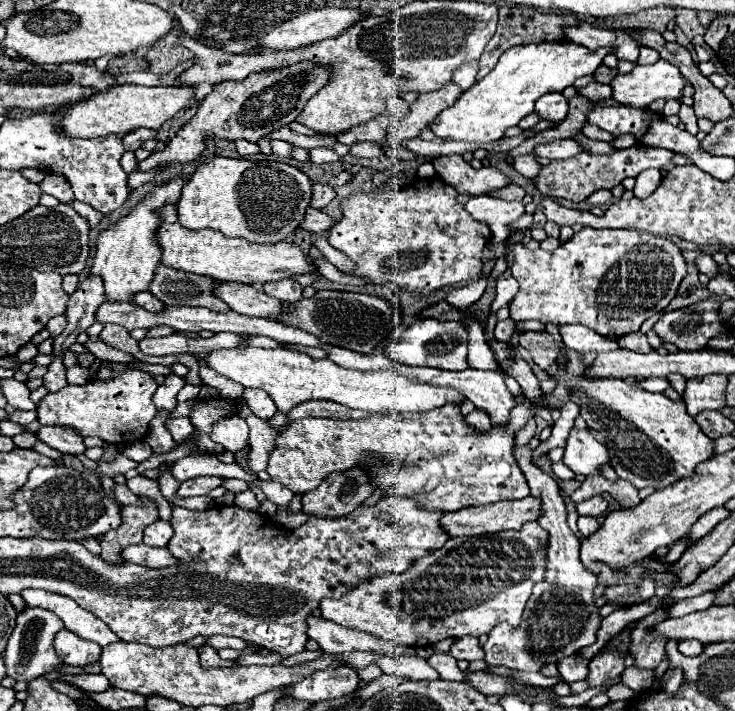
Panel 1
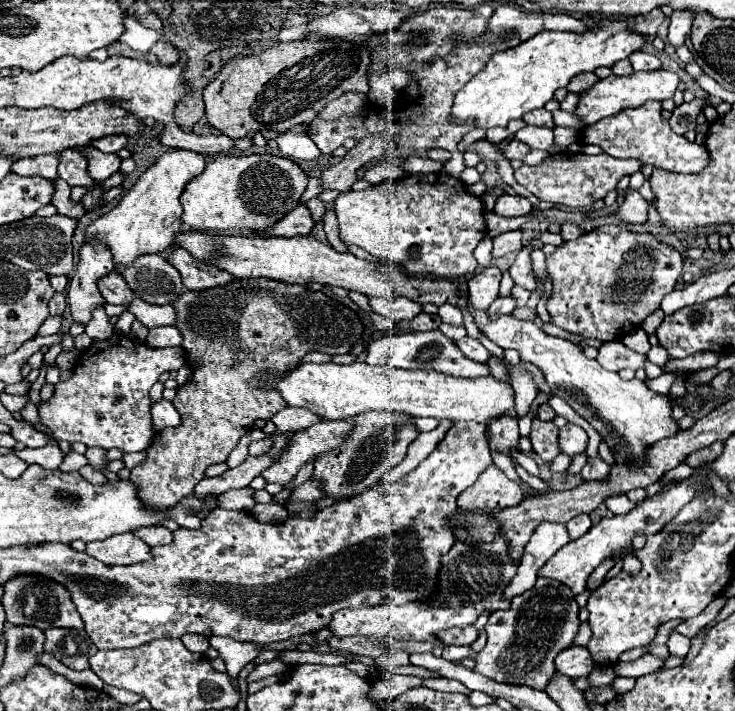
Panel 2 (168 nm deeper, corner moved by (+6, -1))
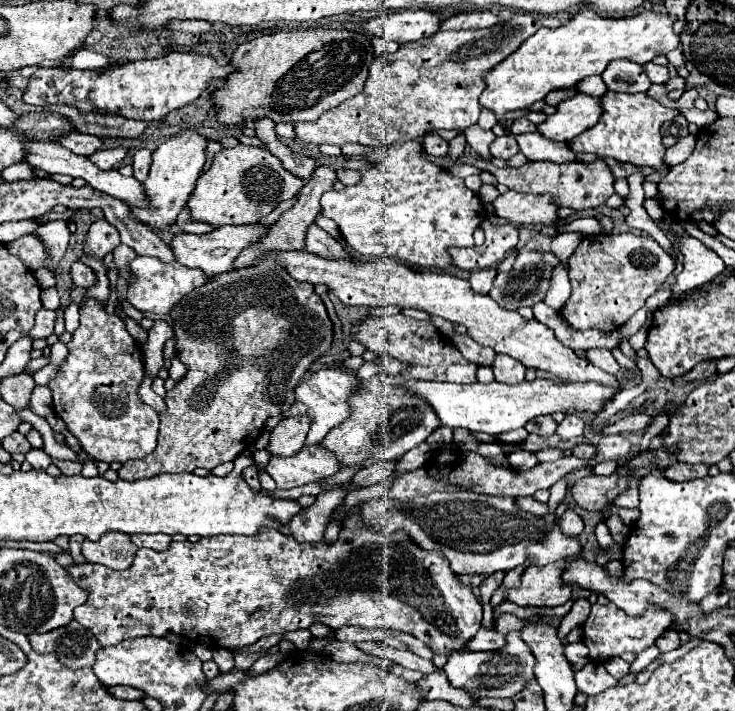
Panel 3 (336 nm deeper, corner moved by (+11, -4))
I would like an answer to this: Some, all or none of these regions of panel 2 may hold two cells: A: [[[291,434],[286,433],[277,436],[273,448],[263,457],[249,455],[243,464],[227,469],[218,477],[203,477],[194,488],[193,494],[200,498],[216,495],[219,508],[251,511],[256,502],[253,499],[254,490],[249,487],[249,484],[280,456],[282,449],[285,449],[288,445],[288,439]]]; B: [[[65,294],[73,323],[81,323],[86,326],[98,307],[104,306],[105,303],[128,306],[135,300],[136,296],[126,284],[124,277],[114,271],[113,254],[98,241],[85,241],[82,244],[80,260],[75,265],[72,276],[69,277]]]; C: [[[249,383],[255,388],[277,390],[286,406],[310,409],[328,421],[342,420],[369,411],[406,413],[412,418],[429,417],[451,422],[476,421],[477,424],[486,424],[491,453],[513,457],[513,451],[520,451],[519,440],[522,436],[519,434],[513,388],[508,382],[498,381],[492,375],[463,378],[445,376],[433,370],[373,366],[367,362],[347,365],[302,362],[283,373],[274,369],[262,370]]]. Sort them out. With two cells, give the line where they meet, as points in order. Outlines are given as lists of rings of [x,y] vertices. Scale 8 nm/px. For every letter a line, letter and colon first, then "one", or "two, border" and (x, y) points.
A: two, border (248, 487), (230, 489), (216, 496)
B: two, border (113, 271), (111, 270), (105, 274), (96, 283), (100, 294), (106, 302)
C: two, border (516, 418), (509, 415), (496, 416), (487, 424)

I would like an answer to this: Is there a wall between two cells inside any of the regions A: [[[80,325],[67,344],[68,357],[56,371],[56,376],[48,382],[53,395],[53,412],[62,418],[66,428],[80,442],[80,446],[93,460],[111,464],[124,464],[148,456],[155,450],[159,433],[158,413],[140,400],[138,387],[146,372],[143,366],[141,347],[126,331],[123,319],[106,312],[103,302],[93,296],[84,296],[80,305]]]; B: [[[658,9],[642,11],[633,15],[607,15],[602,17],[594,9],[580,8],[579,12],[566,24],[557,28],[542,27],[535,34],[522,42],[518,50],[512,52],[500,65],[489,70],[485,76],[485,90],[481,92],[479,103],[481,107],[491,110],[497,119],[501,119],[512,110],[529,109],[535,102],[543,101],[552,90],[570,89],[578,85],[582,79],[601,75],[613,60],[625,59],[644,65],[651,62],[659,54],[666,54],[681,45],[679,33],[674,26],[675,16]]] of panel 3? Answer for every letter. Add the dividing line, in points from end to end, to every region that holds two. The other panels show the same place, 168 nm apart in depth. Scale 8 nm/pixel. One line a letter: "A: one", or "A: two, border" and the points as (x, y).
A: one
B: one

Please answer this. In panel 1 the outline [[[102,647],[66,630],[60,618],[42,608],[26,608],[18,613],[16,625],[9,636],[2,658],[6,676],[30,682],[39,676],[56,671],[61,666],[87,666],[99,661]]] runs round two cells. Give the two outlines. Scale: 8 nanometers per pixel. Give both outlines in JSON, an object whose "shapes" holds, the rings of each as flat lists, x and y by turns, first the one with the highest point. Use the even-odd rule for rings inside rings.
{"shapes":[[[26,608,18,613,16,625,9,636,2,658,6,676,13,680,30,682,39,676,56,671,66,664,60,660,54,647,54,634,64,628,63,622,53,612,42,608]],[[65,627,54,634,53,644,64,664,77,667,99,661,102,651,96,642,80,638]]]}

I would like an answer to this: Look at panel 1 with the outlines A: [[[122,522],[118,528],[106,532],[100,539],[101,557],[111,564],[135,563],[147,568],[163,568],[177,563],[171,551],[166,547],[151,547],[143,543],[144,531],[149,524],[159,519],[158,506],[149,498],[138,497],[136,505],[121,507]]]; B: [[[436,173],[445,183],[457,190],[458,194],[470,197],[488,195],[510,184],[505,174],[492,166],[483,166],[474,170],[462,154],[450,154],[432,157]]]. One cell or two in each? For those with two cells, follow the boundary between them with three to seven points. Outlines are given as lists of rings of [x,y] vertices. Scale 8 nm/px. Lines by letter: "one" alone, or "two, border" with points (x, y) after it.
A: two, border (142, 543), (127, 545), (119, 553), (124, 562)
B: one

